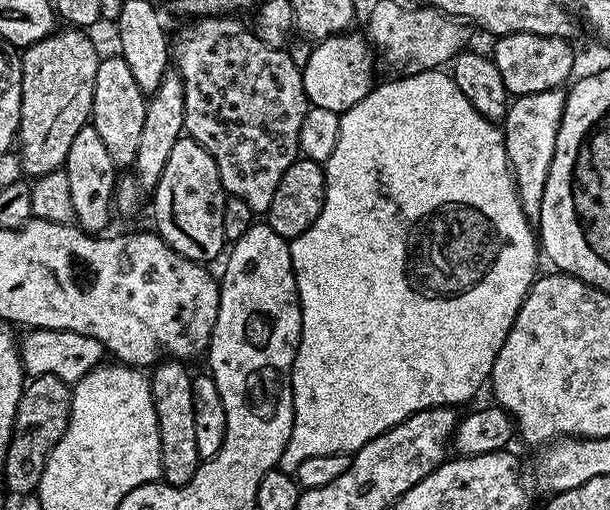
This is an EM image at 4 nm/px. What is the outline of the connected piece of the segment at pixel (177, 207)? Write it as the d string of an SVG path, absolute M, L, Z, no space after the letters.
M188 134L181 135L172 147L167 166L163 166L163 176L151 196L153 216L157 219L155 231L171 250L188 260L210 262L227 248L223 232L225 187L221 184L215 158Z

